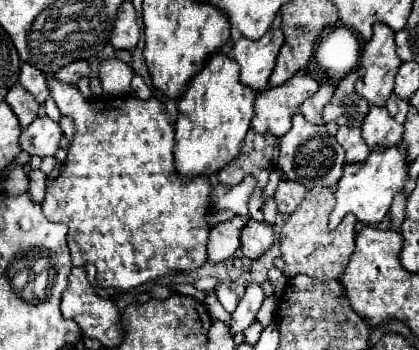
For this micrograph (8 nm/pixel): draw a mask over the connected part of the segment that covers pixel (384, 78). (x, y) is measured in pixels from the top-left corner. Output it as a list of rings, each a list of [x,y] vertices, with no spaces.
[[[373,24],[373,36],[363,46],[359,58],[361,78],[355,90],[369,106],[385,106],[395,86],[401,60],[395,52],[395,32],[385,24]]]

